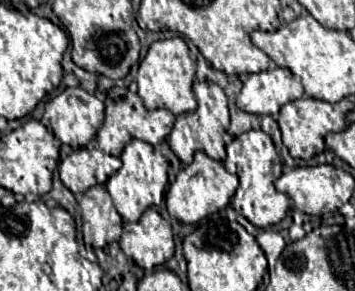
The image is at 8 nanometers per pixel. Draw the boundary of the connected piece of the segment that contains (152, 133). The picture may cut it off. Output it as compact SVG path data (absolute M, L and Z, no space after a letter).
M112 87L106 91L106 99L104 99L104 105L106 105L106 117L104 117L104 123L102 127L98 129L98 143L100 143L100 149L108 155L120 155L124 145L130 141L130 139L142 139L150 145L158 145L160 141L166 139L166 135L172 131L172 125L174 125L174 113L170 113L168 109L146 109L142 105L142 99L138 93L130 91L128 87Z

